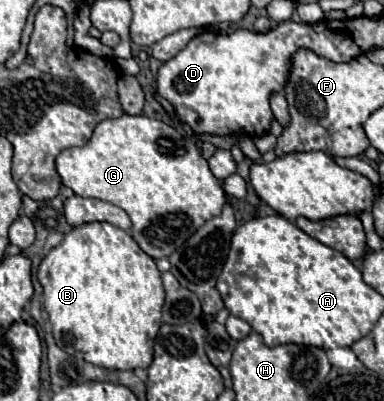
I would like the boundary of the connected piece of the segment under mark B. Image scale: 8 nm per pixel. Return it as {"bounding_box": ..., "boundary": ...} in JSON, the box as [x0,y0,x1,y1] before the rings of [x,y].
{"bounding_box":[38,222,164,370],"boundary":[[[90,222],[72,228],[62,244],[52,248],[40,262],[38,282],[44,288],[44,308],[52,324],[54,340],[62,350],[68,354],[82,352],[86,362],[112,370],[148,368],[152,364],[152,346],[160,328],[164,288],[156,262],[142,252],[128,232],[108,222]]]}

